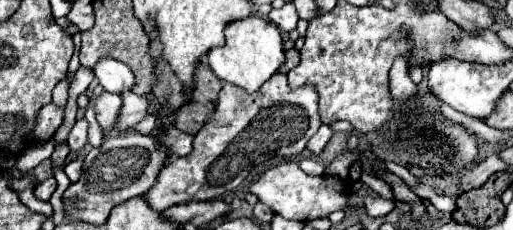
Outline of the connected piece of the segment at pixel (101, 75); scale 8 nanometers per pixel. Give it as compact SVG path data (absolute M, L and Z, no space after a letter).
M100 58L94 66L94 76L108 92L120 94L122 90L130 90L134 86L132 70L114 58Z

